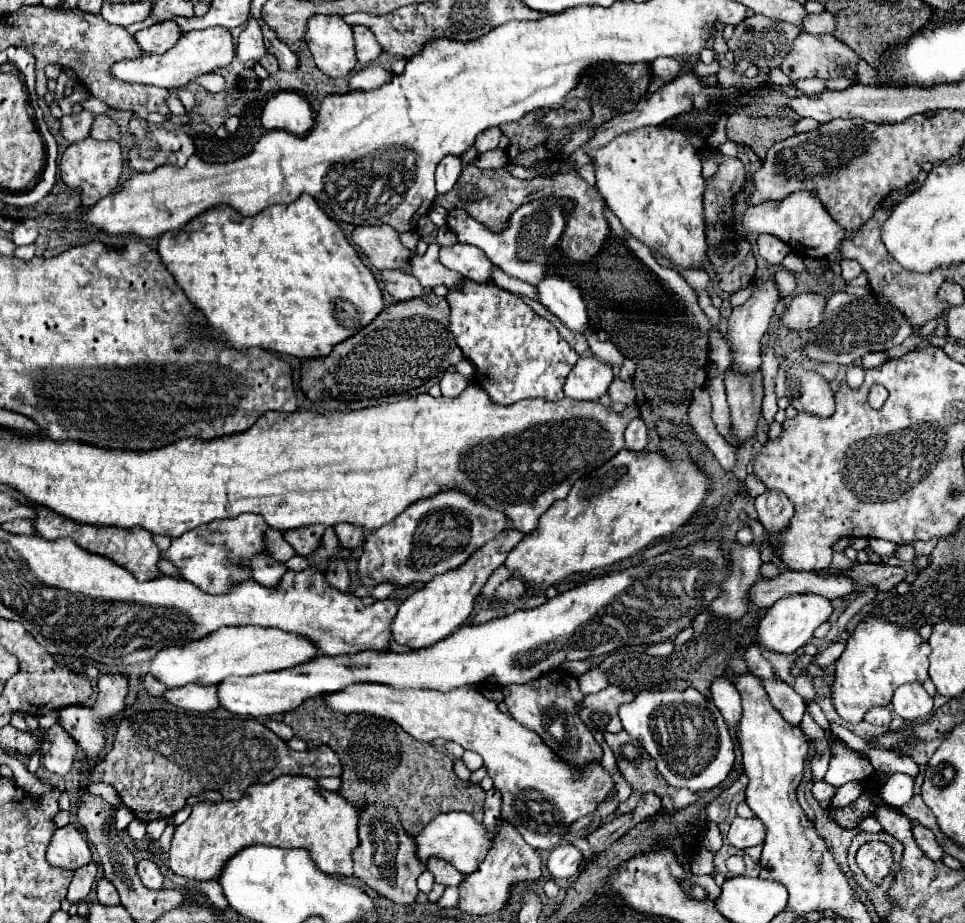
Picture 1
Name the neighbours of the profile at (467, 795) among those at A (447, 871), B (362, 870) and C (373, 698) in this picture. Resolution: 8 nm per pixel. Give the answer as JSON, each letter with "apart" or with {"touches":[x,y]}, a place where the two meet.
{"A":"apart","B":{"touches":[396,812]},"C":{"touches":[376,716]}}

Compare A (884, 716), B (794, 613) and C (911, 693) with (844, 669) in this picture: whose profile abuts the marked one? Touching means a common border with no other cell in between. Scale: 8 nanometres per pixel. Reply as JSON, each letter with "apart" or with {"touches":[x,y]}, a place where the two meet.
{"A":{"touches":[873,707]},"B":"apart","C":{"touches":[902,685]}}

